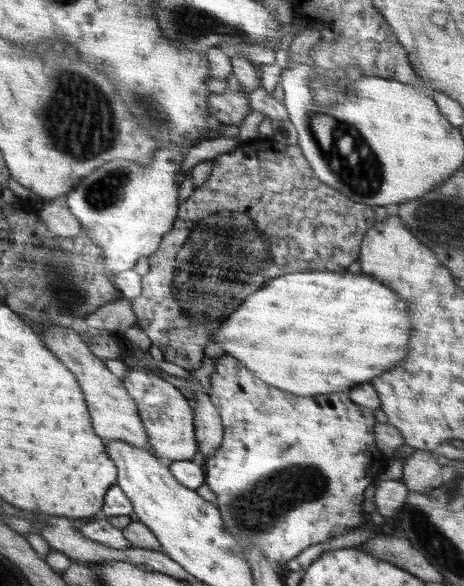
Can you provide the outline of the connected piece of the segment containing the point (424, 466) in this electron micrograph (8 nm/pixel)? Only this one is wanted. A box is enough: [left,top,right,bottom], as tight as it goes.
[401,449,443,493]

